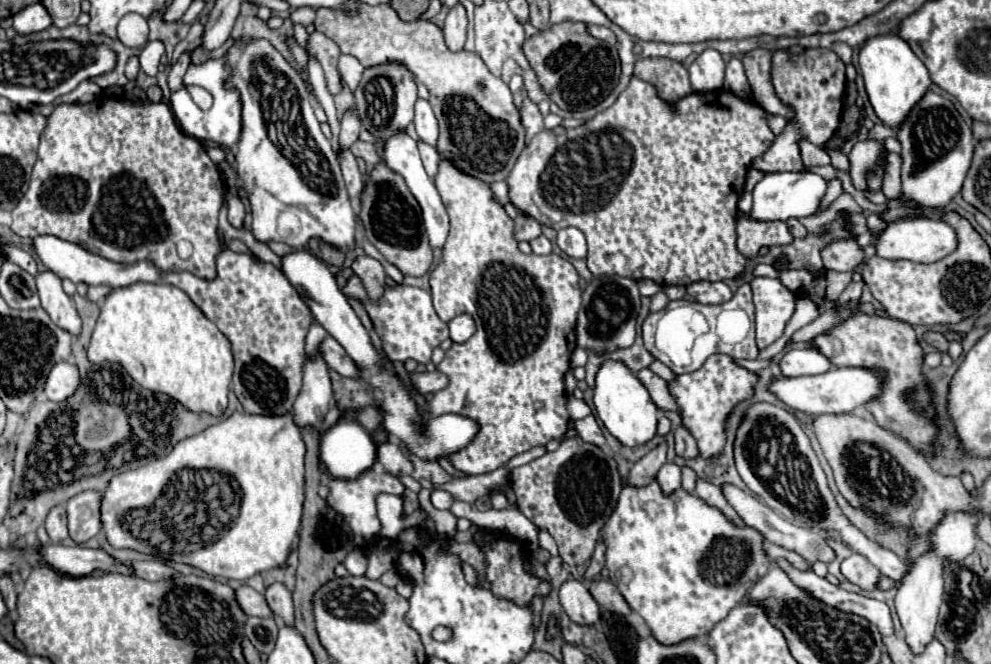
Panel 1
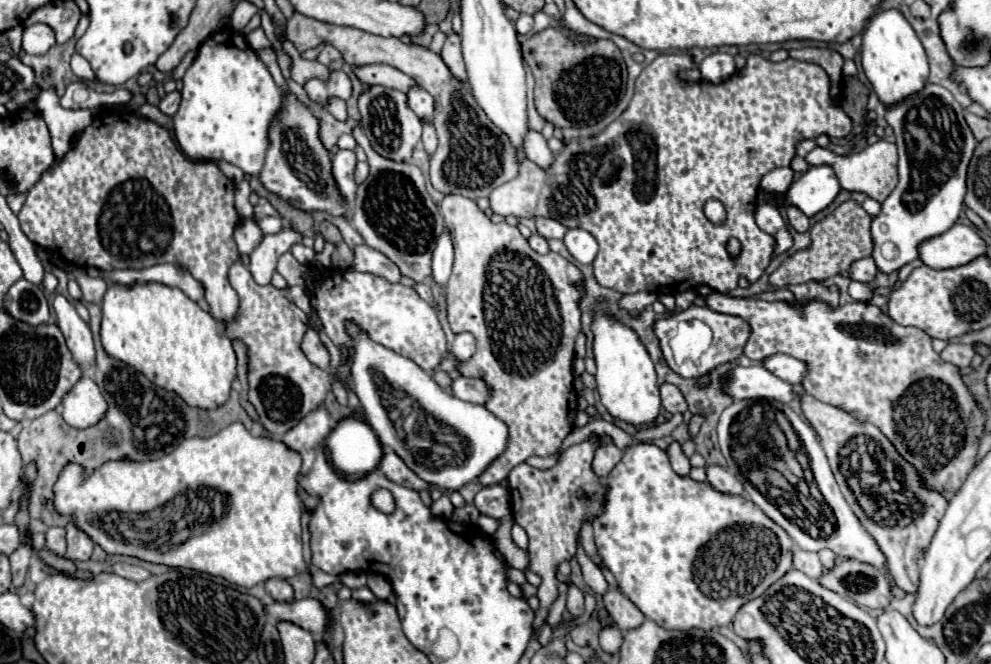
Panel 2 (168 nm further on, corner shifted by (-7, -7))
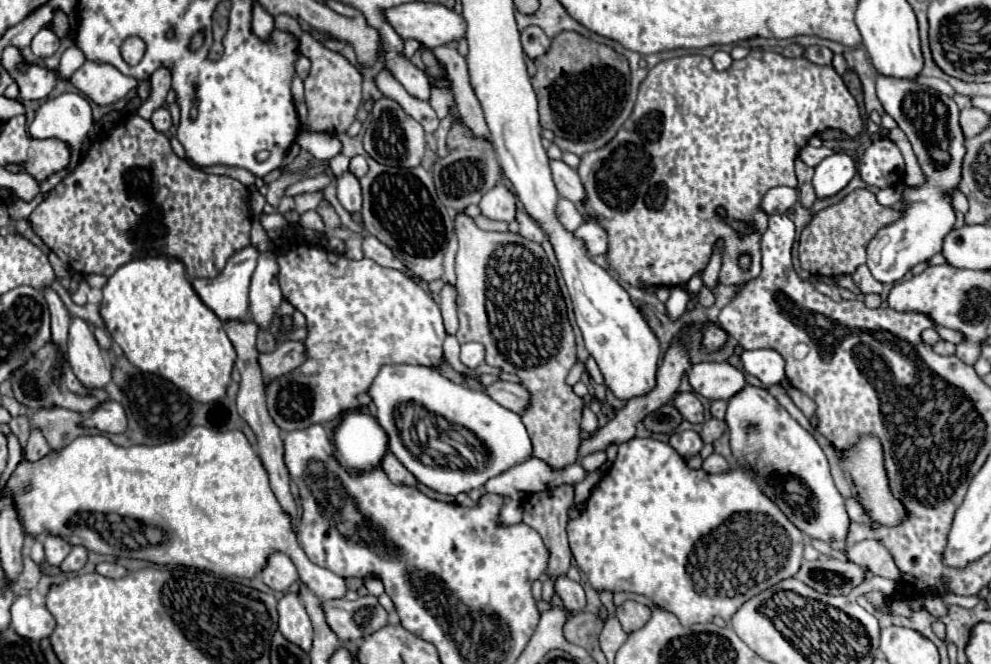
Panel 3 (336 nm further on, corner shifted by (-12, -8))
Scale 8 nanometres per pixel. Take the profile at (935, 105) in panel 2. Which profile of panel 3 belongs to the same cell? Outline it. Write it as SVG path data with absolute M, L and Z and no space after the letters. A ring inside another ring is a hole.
M879 75L877 77L877 97L881 101L885 113L889 113L897 121L901 131L907 135L907 139L913 147L913 153L917 157L917 163L925 175L925 183L921 183L917 187L905 185L903 197L901 197L905 207L901 209L901 217L893 223L881 227L867 247L867 267L871 269L873 277L881 283L895 283L895 281L903 279L911 271L913 265L929 261L935 253L939 253L945 235L955 225L955 209L953 209L951 195L957 189L957 185L961 183L961 161L965 157L965 135L961 133L961 125L959 125L957 103L951 97L947 97L931 87L925 87L921 83L911 83L905 79L891 79L891 77Z

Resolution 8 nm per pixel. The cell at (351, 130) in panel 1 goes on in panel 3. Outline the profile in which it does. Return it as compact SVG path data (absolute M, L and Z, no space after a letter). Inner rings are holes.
M345 171L337 177L337 199L349 213L361 211L361 185L353 173Z

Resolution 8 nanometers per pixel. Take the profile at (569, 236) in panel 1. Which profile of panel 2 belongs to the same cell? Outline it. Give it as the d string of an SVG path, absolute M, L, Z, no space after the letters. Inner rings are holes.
M572 228L564 236L564 244L568 246L570 254L580 262L580 264L592 264L596 254L598 254L598 244L594 236L582 228Z

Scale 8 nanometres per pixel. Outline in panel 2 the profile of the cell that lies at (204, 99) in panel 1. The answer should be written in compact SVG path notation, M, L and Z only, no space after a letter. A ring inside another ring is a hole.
M178 92L166 94L166 96L160 100L160 104L158 104L160 112L166 114L166 116L172 116L172 114L178 110L178 106L180 106L180 94L178 94Z

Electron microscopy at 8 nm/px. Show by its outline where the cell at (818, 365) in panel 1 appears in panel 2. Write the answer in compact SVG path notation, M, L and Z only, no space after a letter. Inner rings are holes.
M772 354L768 358L762 360L762 366L772 372L774 376L778 376L780 380L786 380L790 384L800 384L802 378L804 378L804 362L788 356L788 354Z

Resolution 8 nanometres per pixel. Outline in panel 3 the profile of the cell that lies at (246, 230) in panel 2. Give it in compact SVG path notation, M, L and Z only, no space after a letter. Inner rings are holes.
M247 245L245 249L241 249L239 253L235 253L223 273L215 279L191 279L191 285L195 289L195 293L201 297L201 301L221 319L221 321L227 321L227 319L247 319L247 309L249 309L249 281L251 281L251 275L255 271L255 265L257 265L257 257L259 257L259 249L255 245Z

